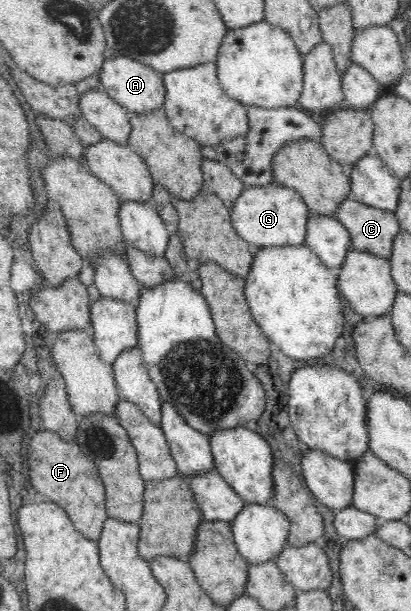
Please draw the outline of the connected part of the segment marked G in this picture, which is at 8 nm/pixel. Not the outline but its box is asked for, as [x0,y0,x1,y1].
[229,183,310,248]

